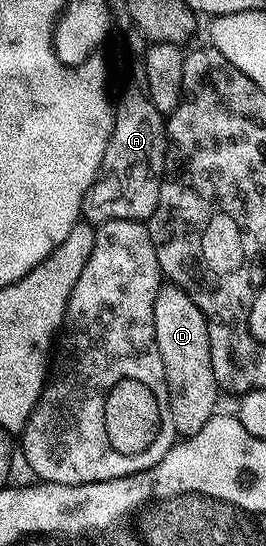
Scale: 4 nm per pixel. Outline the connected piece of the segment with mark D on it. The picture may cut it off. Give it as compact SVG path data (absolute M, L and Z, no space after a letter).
M163 284L156 292L154 327L158 351L164 360L174 432L182 438L190 438L200 432L200 428L204 428L219 409L220 391L212 372L208 324L188 292L175 284Z

